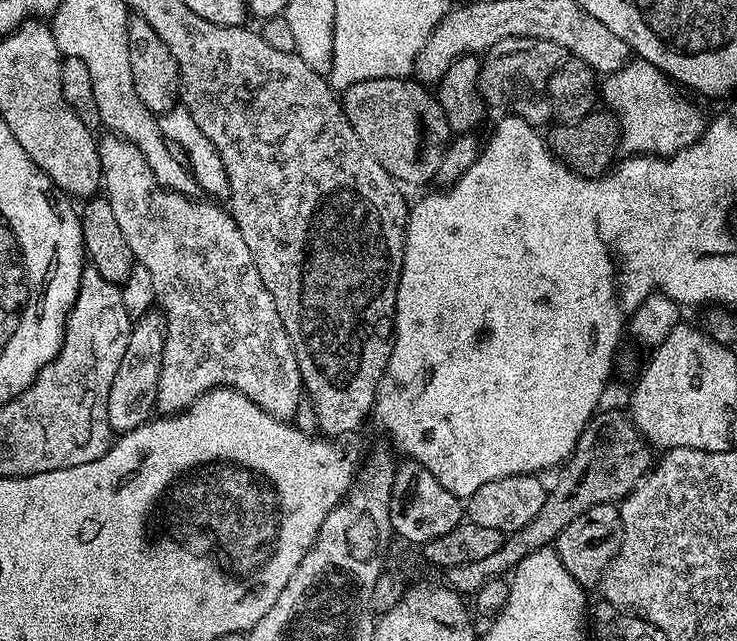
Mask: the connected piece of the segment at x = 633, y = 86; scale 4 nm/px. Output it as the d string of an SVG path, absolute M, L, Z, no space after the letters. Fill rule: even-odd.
M629 59L622 70L607 73L602 80L602 100L620 123L620 143L628 154L672 157L698 142L704 134L706 116L679 96L677 85L650 62Z

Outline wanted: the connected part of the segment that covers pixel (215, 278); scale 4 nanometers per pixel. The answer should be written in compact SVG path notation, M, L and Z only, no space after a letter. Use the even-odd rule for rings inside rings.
M116 134L104 135L106 136L101 135L98 140L102 192L114 209L114 215L122 230L122 235L125 236L126 243L130 246L132 253L136 255L136 263L146 266L146 271L154 281L156 304L159 311L164 313L164 321L166 322L166 342L162 346L162 370L158 378L156 412L160 414L182 412L189 408L199 396L206 394L212 388L233 388L246 398L250 398L250 402L254 402L262 410L266 410L266 414L279 420L291 421L292 415L298 410L301 411L300 396L302 400L305 395L298 358L294 354L292 343L286 334L286 326L282 326L282 318L278 318L278 306L274 306L274 298L270 294L270 290L266 290L266 286L262 282L262 274L258 274L258 266L254 266L254 258L250 258L250 249L246 246L246 241L242 238L242 230L238 230L231 211L224 209L223 212L219 208L221 206L219 203L209 202L204 198L183 196L180 192L173 192L171 188L164 188L158 182L158 178L154 176L154 170L150 170L150 166L146 166L146 158L142 158L142 150L138 150L138 146L134 146L129 140Z

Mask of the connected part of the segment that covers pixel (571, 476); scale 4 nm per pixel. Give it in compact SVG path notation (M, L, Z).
M597 411L592 421L582 430L572 457L559 469L560 477L556 485L548 488L548 497L546 502L542 502L542 510L538 510L538 514L534 514L534 518L530 518L530 522L526 522L526 526L517 532L507 533L502 546L498 546L494 554L478 562L462 562L462 566L447 569L442 577L447 587L453 588L465 598L471 597L485 580L511 573L518 562L522 562L522 558L555 545L558 534L562 534L562 530L566 530L566 526L570 526L578 514L586 514L590 506L616 504L642 483L654 467L653 449L623 411L604 411Z

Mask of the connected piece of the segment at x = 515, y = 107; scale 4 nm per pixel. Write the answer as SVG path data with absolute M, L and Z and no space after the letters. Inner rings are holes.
M506 38L483 53L480 61L480 95L489 109L501 108L501 113L522 118L533 126L553 119L552 104L548 101L548 83L566 59L562 46L534 38Z

